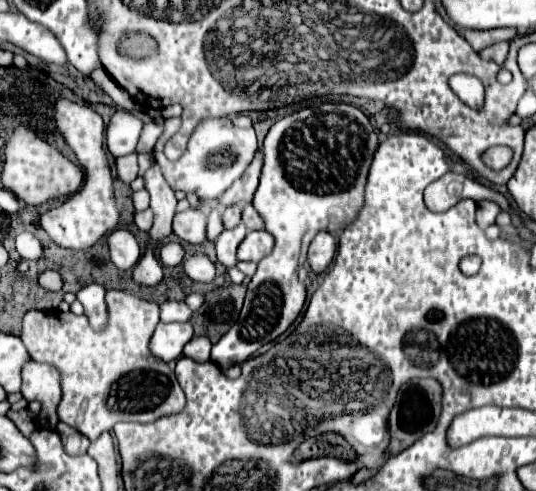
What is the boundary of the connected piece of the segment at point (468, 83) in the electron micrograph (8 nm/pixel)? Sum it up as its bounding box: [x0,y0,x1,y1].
[449,74,483,110]

